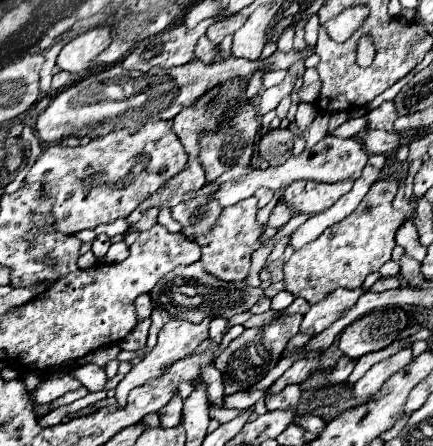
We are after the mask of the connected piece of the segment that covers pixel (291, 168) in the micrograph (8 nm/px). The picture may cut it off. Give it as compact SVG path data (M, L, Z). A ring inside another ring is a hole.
M324 136L316 146L312 146L310 150L300 152L298 156L290 156L286 160L286 164L276 166L276 168L266 168L266 170L252 170L248 176L236 180L236 182L224 182L220 186L220 190L214 194L214 198L218 198L218 202L222 204L222 208L232 206L236 202L240 202L242 198L250 198L258 188L270 188L272 192L276 190L284 190L286 186L290 186L296 180L314 180L314 182L340 182L340 180L356 180L362 174L362 168L368 162L368 154L362 146L360 140L356 138L334 138L334 136Z

